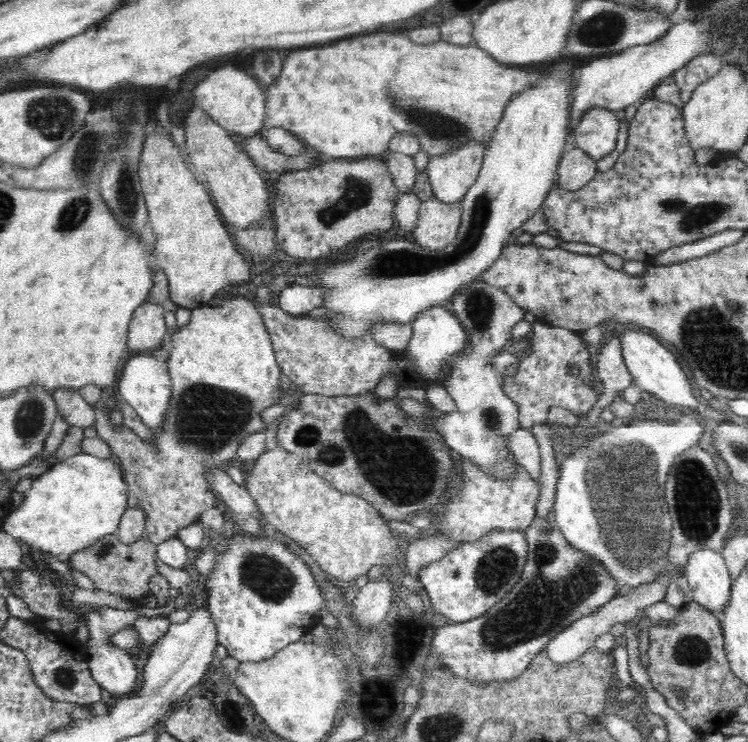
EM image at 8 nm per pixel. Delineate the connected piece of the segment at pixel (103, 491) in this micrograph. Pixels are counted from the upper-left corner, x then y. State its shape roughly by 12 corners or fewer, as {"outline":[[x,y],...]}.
{"outline":[[81,452],[33,479],[2,530],[65,562],[128,508],[115,460]]}

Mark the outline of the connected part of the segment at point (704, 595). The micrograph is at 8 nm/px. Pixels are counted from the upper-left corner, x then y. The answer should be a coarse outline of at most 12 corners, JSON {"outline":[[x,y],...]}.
{"outline":[[698,550],[685,567],[693,600],[712,613],[731,602],[721,553]]}

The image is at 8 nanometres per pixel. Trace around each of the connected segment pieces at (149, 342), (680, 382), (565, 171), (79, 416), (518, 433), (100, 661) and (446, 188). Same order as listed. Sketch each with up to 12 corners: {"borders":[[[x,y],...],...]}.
{"borders":[[[149,302],[136,308],[128,328],[128,351],[160,347],[164,312]],[[622,330],[636,405],[646,391],[672,405],[699,400],[677,356],[648,331]],[[574,146],[562,154],[555,184],[575,191],[597,172],[597,161]],[[57,388],[56,407],[70,426],[94,426],[95,411],[79,389]],[[530,430],[506,436],[506,447],[532,474],[541,474],[541,453]],[[104,606],[86,612],[84,653],[112,699],[132,698],[138,670],[110,636],[155,607]],[[486,143],[432,155],[433,196],[461,201],[478,178]]]}

